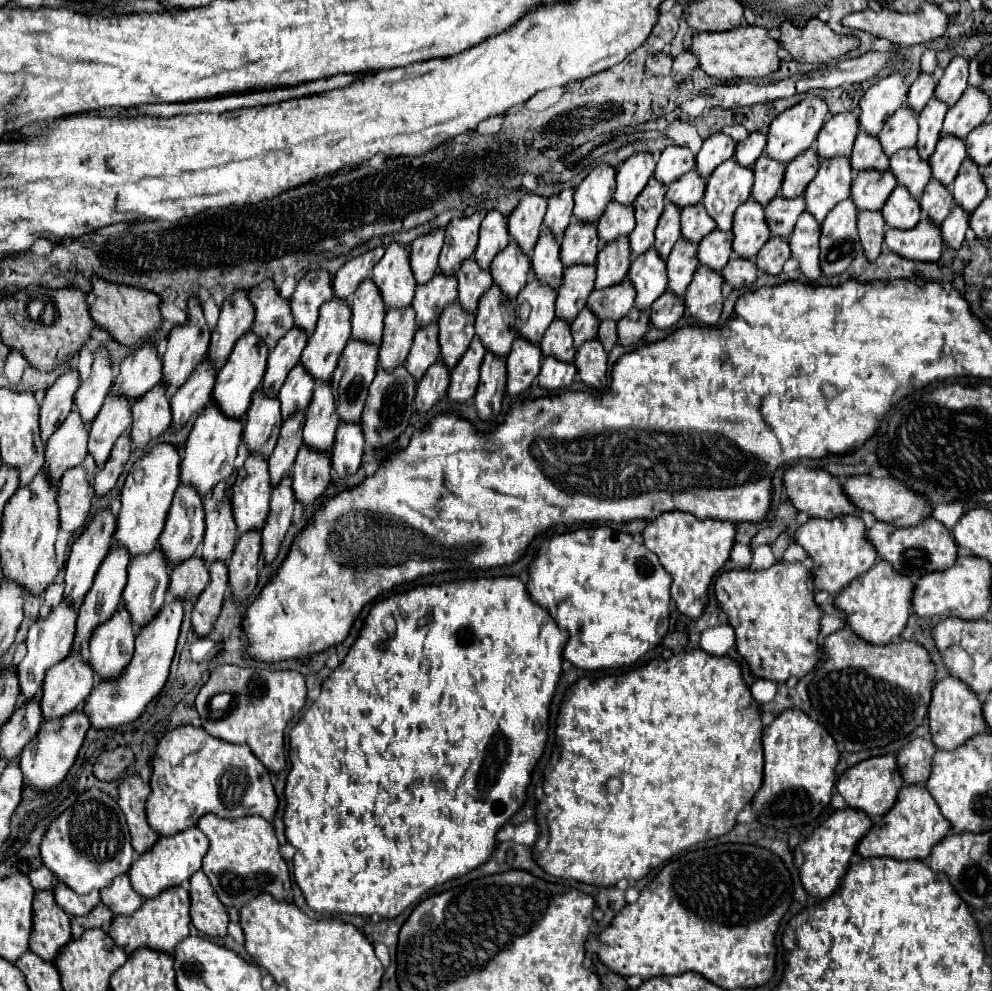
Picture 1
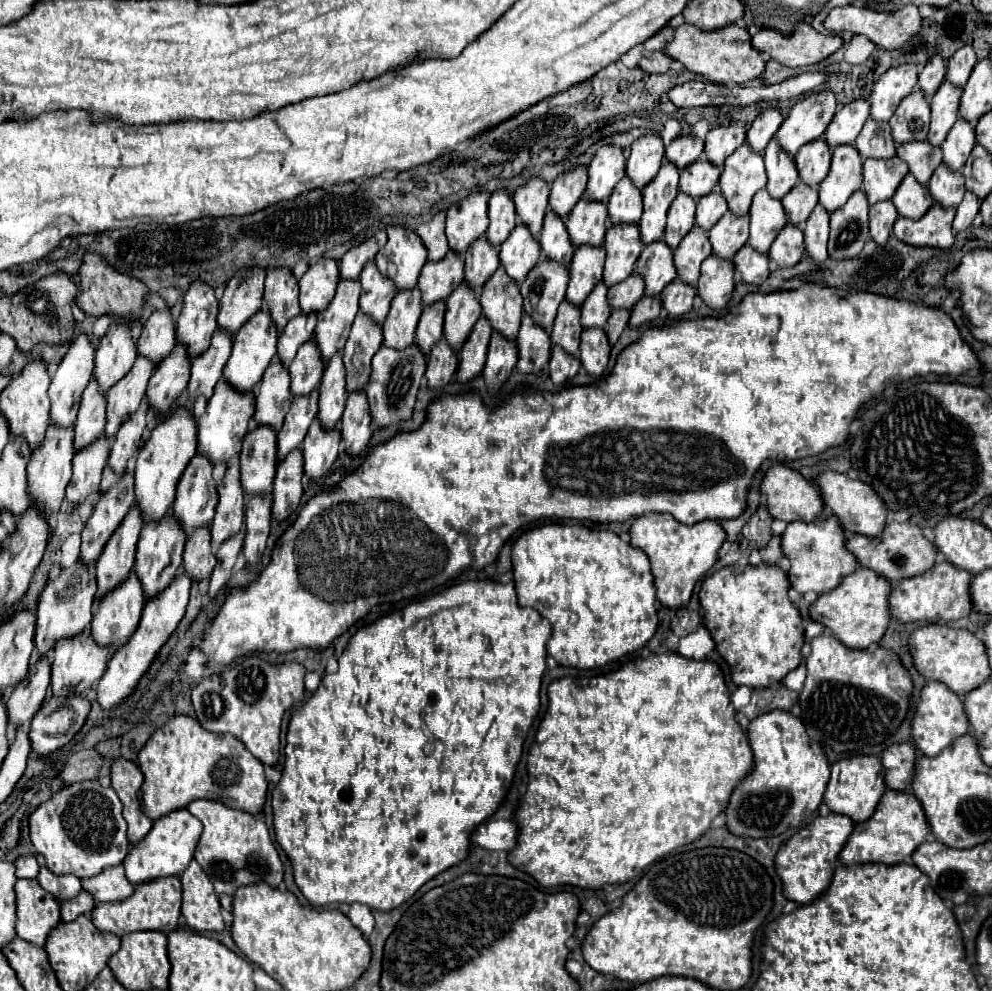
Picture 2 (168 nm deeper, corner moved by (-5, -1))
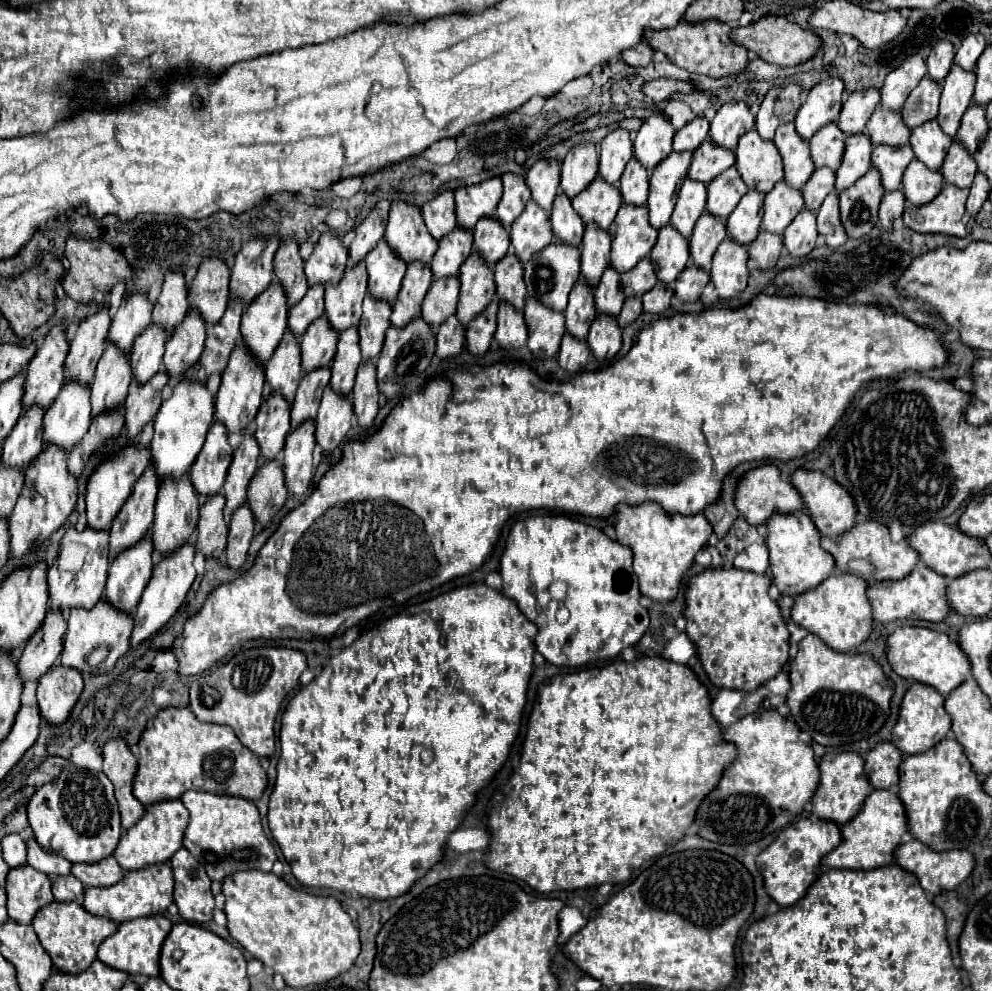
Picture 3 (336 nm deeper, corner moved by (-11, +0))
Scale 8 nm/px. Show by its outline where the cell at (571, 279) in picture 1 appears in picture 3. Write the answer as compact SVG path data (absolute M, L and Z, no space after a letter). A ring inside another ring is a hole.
M586 224L582 238L582 280L596 286L610 264L610 234L598 224Z

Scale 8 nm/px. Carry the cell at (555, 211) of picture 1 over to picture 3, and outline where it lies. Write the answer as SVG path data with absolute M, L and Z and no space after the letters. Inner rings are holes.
M590 142L574 144L566 158L562 160L562 190L574 198L578 196L598 174L598 152Z

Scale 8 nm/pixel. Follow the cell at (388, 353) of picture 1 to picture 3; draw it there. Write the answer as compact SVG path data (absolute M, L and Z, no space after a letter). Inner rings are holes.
M418 260L408 264L406 276L402 280L402 288L392 306L392 318L390 318L392 326L402 328L404 324L408 324L412 318L420 314L420 306L430 284L432 284L430 264L424 264Z

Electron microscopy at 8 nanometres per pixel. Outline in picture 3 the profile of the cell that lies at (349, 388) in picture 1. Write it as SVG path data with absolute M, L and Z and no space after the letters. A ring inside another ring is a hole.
M372 296L364 298L364 312L358 324L362 360L376 360L380 356L384 344L384 332L390 326L390 312L392 312L390 302L374 300Z

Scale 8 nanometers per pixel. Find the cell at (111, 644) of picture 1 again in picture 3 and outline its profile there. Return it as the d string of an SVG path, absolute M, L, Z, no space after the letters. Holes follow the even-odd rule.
M144 536L144 540L138 540L114 556L106 582L106 600L112 606L124 612L132 612L136 608L152 576L152 552L154 542L150 536Z

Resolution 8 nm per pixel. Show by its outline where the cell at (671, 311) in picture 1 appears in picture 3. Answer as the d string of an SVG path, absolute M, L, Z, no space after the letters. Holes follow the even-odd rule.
M690 264L684 268L684 272L680 272L672 286L680 302L696 302L708 282L710 274L704 268L696 268L694 264Z

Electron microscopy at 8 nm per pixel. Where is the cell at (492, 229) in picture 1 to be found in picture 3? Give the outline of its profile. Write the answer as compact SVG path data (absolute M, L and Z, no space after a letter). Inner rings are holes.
M506 172L502 174L504 196L496 208L496 218L504 228L510 228L514 218L524 210L524 204L530 200L530 188L522 174Z

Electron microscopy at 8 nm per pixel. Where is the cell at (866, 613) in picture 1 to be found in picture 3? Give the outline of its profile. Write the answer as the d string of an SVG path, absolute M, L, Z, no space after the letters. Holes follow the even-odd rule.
M834 572L816 588L796 596L790 618L794 624L818 636L834 652L852 652L870 636L874 622L870 614L872 608L868 604L868 598L864 596L866 588L868 582L860 580L858 576L850 576L848 572Z

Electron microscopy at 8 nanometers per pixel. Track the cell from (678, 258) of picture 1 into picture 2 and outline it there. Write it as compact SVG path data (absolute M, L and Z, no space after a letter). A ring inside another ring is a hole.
M692 227L690 233L680 241L678 249L674 251L674 265L678 271L678 279L688 285L696 285L700 277L700 265L702 261L712 253L708 233Z

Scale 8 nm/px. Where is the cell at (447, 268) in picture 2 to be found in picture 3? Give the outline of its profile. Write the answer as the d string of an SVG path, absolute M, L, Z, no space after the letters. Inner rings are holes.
M456 226L450 234L442 236L438 252L430 262L434 278L456 276L462 262L472 254L472 230Z

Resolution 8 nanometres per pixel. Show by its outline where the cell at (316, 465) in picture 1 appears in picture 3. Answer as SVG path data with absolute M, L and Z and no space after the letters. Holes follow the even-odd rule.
M328 386L316 414L316 440L324 452L330 452L344 442L346 432L352 426L352 414L350 396L338 396L338 392Z

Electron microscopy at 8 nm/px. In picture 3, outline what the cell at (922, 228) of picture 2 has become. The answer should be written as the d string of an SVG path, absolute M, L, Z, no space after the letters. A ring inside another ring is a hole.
M944 184L940 194L922 206L908 206L904 210L904 226L920 234L950 234L964 238L966 224L962 222L966 212L968 188L954 188Z

